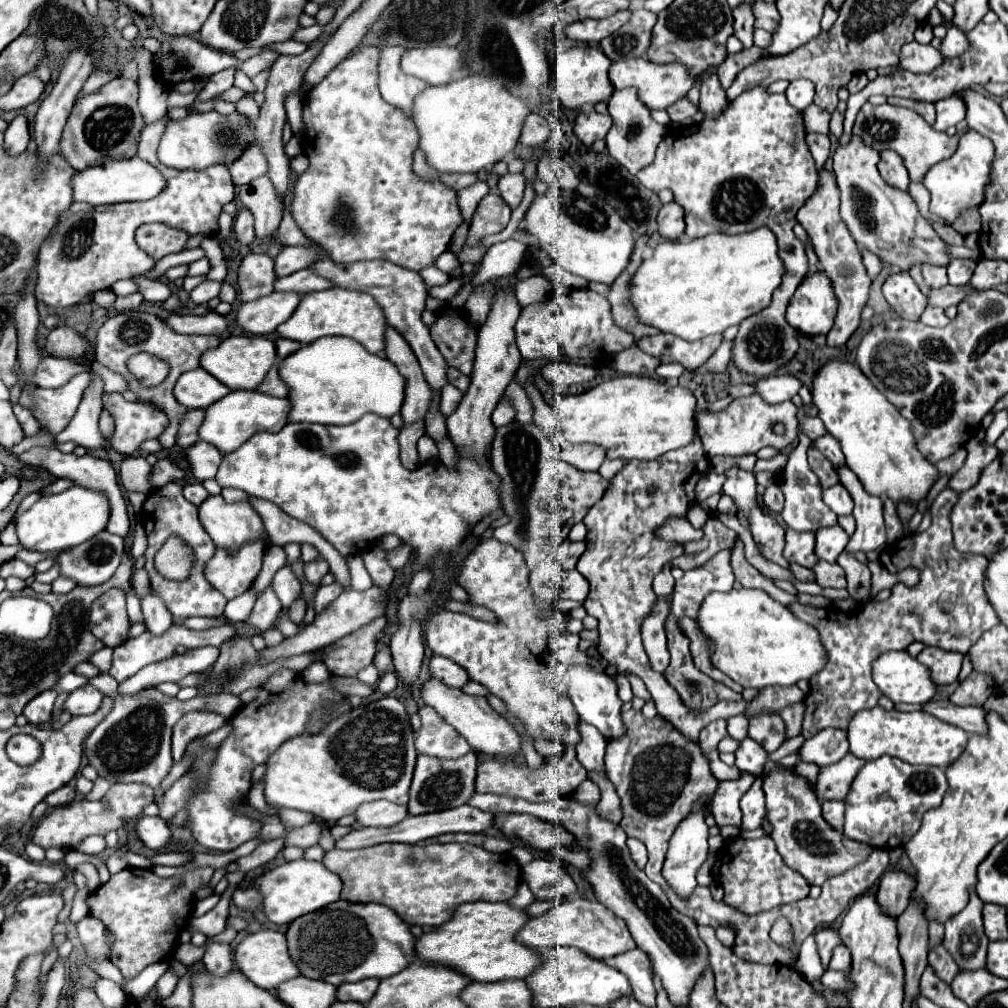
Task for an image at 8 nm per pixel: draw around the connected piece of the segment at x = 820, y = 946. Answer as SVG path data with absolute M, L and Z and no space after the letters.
M821 929L815 935L817 941L817 953L821 957L821 965L823 969L829 969L829 959L831 959L831 951L835 945L839 945L839 935L837 929Z

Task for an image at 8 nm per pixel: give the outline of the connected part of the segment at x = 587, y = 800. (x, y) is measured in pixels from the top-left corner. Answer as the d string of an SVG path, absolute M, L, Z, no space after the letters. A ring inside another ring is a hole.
M585 781L585 783L581 783L581 787L573 793L573 797L575 797L575 801L583 801L585 805L595 805L597 801L599 801L599 787L593 783L593 781Z

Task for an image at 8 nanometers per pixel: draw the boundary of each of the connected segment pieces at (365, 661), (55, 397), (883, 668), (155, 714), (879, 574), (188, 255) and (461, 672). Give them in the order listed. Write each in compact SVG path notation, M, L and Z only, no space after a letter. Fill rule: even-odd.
M377 617L365 627L341 637L337 643L327 645L320 650L321 657L333 675L353 677L361 669L373 663L375 657L375 643L377 635L383 631L387 619Z
M81 373L59 389L39 389L39 391L23 389L19 402L29 409L32 415L39 415L39 419L43 419L47 427L51 427L51 433L57 435L71 421L87 385L89 373Z
M889 651L875 661L875 683L893 703L929 703L937 695L937 683L927 671L927 665L913 659L907 651Z
M101 673L89 680L89 684L98 688L103 694L113 699L109 715L89 733L85 741L85 753L89 763L97 773L111 783L147 783L157 789L157 799L163 797L161 783L169 775L173 765L171 759L171 729L187 711L208 710L230 719L242 706L239 696L230 693L202 696L198 695L188 701L179 701L169 697L159 689L143 689L135 695L121 695L117 691L117 681L108 673Z
M871 561L869 563L869 569L871 569L871 583L873 583L873 595L879 593L881 589L885 587L893 587L895 583L898 583L900 580L899 576L893 573L889 573L879 561Z
M200 247L184 250L177 254L167 255L160 259L153 269L143 273L141 276L147 279L156 279L163 276L171 267L177 265L188 265L193 261L203 258L204 256L204 251Z
M441 655L431 657L429 671L431 671L431 677L439 679L447 687L463 687L469 681L469 675L463 667L459 667L457 663L453 663L451 659L441 657Z

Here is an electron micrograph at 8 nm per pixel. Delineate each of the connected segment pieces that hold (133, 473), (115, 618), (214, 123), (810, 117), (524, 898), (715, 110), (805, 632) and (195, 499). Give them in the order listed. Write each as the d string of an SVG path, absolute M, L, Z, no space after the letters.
M131 455L125 457L125 461L121 463L121 483L125 485L127 491L141 491L147 493L149 491L149 483L147 483L147 475L151 471L151 465L145 461L143 455Z
M111 589L103 593L91 607L89 629L103 641L105 647L117 647L129 639L131 621L125 611L125 593Z
M217 111L189 113L181 121L169 119L157 155L163 165L175 169L203 169L215 163L229 165L243 153L243 147L247 147L249 133L251 127L239 113L233 115L219 115Z
M809 105L803 111L803 119L805 119L807 133L823 133L823 135L831 137L831 133L829 133L829 119L831 119L831 115L827 111L823 111L821 107Z
M521 883L519 885L519 889L517 889L517 893L507 901L509 905L513 905L513 907L519 907L519 909L525 909L527 905L531 905L535 901L535 897L531 895L531 891L529 891L529 887L525 885L525 883Z
M703 71L699 75L699 79L701 79L701 103L699 103L699 109L707 117L715 117L715 115L719 115L727 107L725 91L721 89L717 73Z
M731 589L727 593L707 595L697 623L715 643L711 663L741 687L797 685L801 679L809 681L827 663L827 651L819 631L797 619L787 607L761 589Z
M193 483L193 485L185 485L185 487L183 487L183 495L185 495L185 499L191 501L193 505L199 505L199 503L203 503L203 499L205 499L209 493L205 491L205 487L203 487L201 483Z

